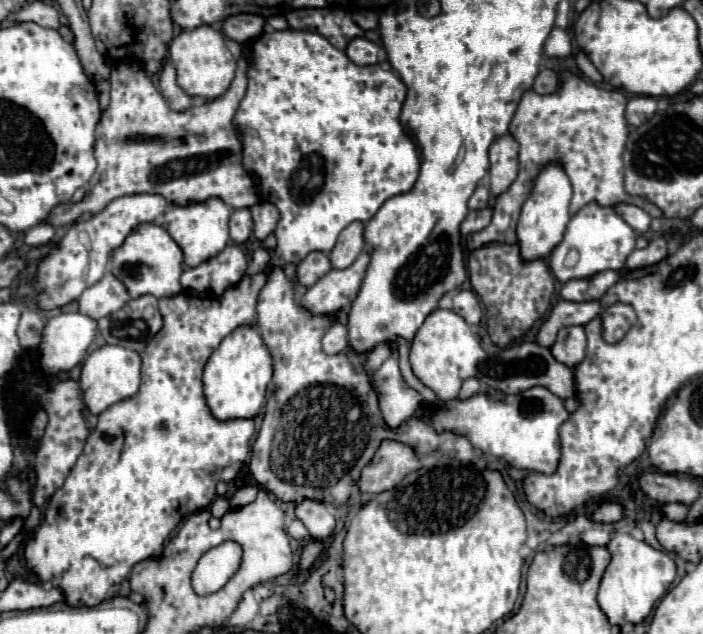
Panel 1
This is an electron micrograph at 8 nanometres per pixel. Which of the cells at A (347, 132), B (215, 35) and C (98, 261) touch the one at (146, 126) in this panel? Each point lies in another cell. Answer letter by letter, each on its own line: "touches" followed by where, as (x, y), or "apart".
A: touches (238, 131)
B: touches (228, 86)
C: touches (119, 197)

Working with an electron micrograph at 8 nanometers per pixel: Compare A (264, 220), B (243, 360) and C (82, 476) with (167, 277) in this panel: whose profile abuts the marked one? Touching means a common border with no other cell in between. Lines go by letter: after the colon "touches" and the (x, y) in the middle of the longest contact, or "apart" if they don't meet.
A: apart
B: apart
C: touches (170, 295)

